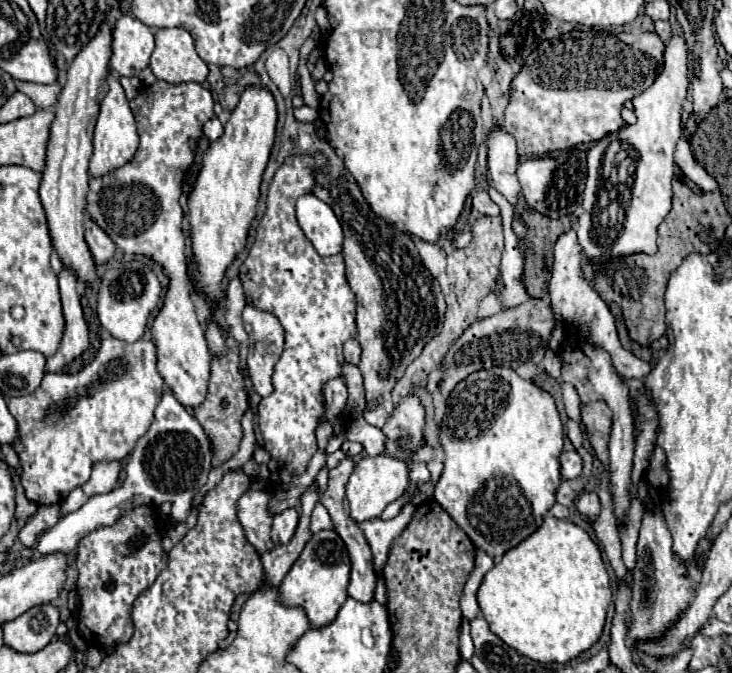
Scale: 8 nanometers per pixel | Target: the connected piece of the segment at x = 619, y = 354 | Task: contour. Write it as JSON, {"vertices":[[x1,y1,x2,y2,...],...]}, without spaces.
{"vertices":[[567,231,563,233,557,243,555,243,555,251,553,251,553,277,549,281,549,295,551,295,551,305,555,309,555,313,561,315,563,323,567,327,573,327,573,329,581,329,587,333,587,339,605,349,611,357,611,363,613,363,613,369,625,377,625,379,643,379,649,375,651,371,651,365,648,362,641,361,639,357,635,357,631,351,623,349,623,345,619,343,619,335,617,335,617,327,615,327,615,317,613,313,609,311,607,303,599,297,599,293,587,283,587,279,583,277,583,269,581,269,581,257,583,257,583,251,581,247,577,245,577,235,575,231]]}

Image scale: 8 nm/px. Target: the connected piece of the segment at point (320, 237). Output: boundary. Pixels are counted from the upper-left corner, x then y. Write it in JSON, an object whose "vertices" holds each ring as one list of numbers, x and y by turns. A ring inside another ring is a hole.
{"vertices":[[315,195,297,201,297,219,319,255,337,255,343,249,343,229,333,209]]}

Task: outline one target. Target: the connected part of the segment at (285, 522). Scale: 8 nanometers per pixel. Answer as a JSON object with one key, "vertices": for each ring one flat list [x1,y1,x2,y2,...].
{"vertices":[[289,507,287,511,281,511,279,515,275,515,273,531,271,531,275,545,287,545,291,541,291,537,295,535,295,529,297,529,297,521,299,521,297,507]]}

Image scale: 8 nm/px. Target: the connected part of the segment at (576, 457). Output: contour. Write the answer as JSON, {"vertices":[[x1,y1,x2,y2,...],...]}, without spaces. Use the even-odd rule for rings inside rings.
{"vertices":[[563,451,561,453,561,477,563,479,575,479,581,475,583,459,577,451]]}

